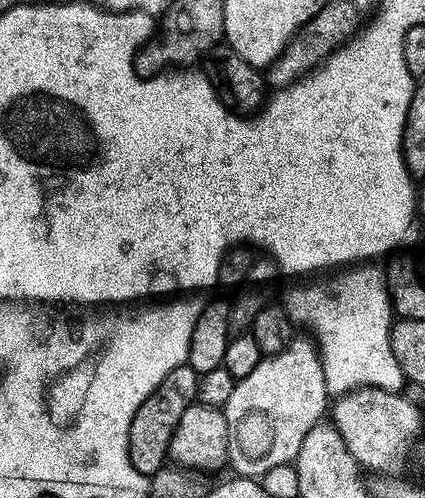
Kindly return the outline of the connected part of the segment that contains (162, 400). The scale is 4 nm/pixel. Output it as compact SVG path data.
M187 366L171 370L167 373L167 378L163 378L163 382L159 382L157 389L143 402L143 406L135 410L129 431L129 461L135 470L139 470L139 474L153 478L157 471L158 475L166 467L175 428L183 417L183 412L198 399L197 383L199 377L195 370Z

